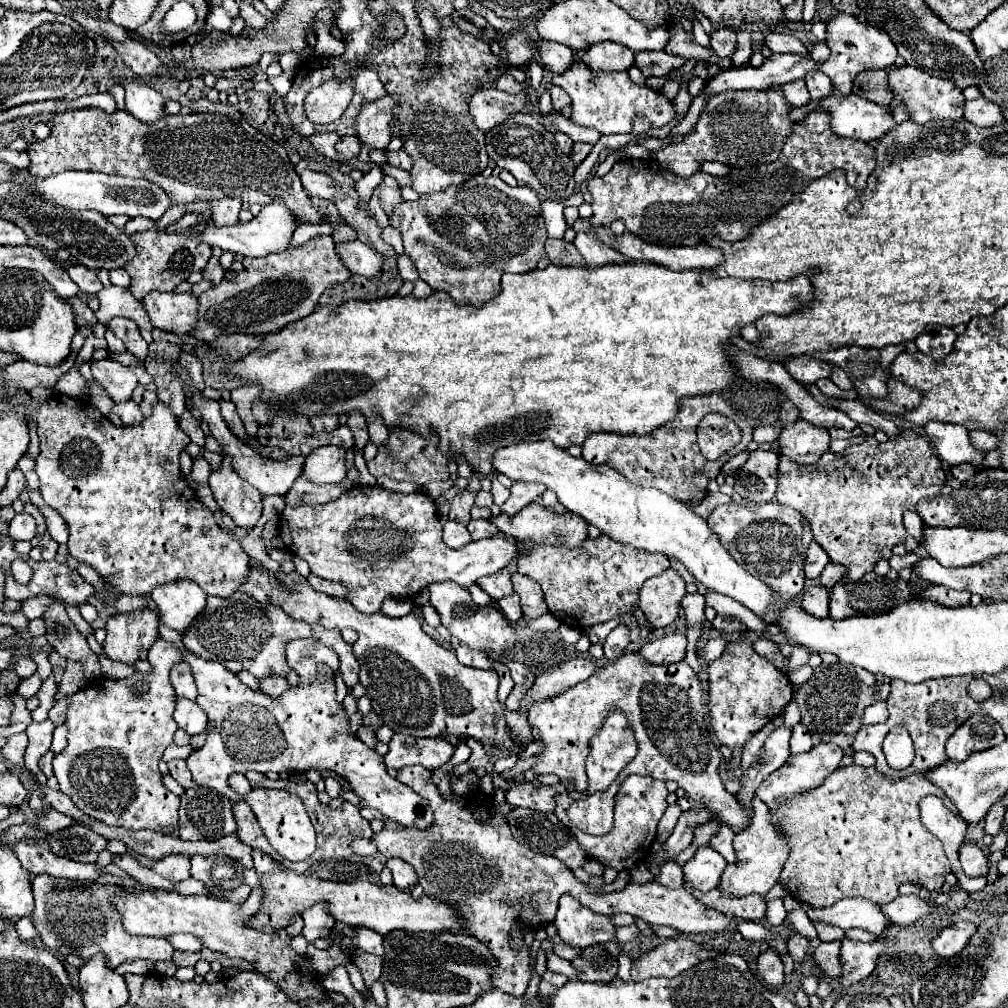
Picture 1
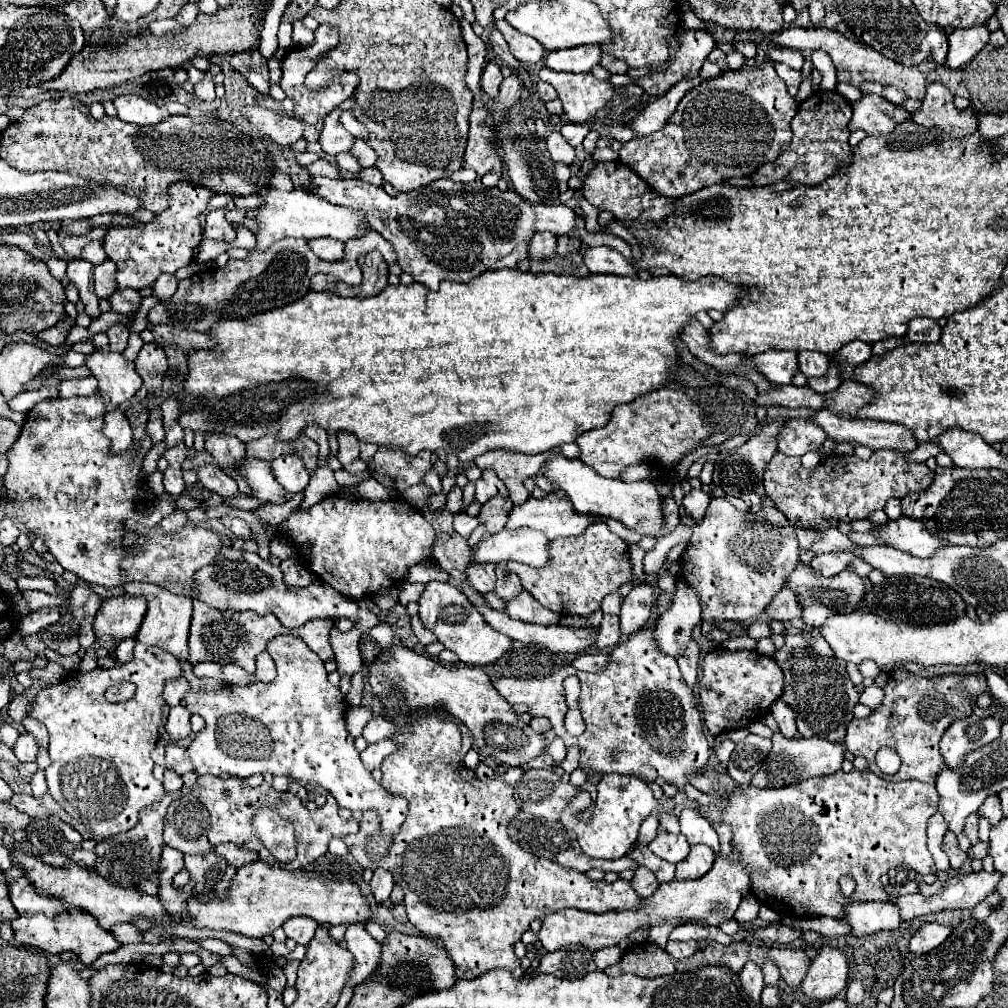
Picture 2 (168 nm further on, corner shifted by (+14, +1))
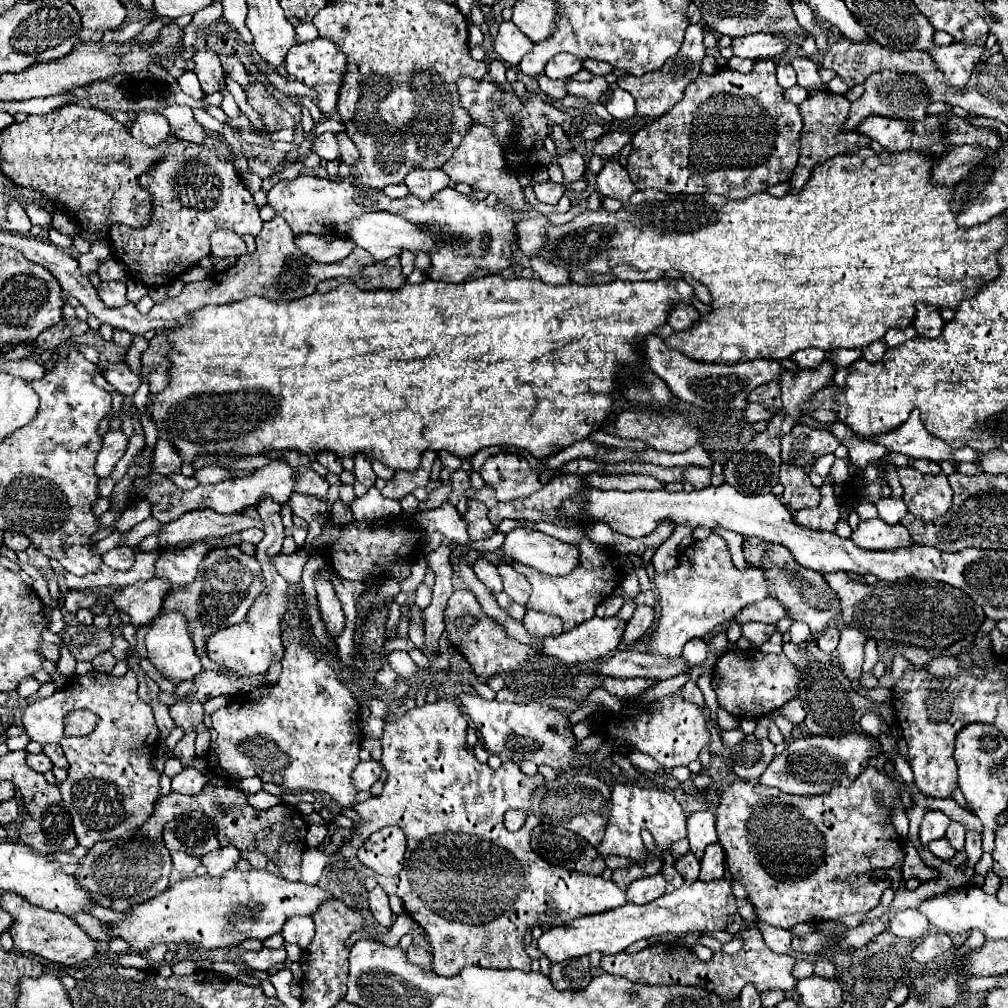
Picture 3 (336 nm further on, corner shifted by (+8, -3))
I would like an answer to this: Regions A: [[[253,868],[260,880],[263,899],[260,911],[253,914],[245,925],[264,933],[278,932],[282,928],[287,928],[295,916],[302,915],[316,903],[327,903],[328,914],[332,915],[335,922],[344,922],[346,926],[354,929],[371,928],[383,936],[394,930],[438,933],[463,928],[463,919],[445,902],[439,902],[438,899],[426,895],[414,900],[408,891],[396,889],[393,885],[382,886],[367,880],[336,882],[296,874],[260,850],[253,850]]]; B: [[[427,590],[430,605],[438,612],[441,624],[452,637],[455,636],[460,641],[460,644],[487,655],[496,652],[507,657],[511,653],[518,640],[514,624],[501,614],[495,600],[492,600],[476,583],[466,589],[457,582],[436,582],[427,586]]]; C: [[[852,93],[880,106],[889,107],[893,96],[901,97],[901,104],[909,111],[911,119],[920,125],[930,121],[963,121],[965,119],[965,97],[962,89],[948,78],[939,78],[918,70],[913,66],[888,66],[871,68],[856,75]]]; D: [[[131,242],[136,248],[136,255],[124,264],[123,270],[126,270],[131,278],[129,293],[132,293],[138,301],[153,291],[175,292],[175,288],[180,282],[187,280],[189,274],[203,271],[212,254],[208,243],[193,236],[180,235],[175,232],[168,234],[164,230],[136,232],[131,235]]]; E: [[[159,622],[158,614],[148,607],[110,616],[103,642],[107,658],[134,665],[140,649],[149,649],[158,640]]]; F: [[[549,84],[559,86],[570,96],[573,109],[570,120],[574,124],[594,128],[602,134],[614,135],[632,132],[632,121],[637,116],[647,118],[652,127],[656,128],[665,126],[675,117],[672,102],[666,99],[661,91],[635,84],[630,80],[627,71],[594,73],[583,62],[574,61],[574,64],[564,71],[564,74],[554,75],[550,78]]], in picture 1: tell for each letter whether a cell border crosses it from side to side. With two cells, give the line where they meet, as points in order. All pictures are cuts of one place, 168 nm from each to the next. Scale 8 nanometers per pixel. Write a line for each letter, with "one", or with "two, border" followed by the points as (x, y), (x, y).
A: one
B: two, border (467, 589), (472, 600), (478, 605), (495, 605)
C: two, border (890, 68), (887, 74), (887, 81), (894, 95)
D: one
E: one
F: one

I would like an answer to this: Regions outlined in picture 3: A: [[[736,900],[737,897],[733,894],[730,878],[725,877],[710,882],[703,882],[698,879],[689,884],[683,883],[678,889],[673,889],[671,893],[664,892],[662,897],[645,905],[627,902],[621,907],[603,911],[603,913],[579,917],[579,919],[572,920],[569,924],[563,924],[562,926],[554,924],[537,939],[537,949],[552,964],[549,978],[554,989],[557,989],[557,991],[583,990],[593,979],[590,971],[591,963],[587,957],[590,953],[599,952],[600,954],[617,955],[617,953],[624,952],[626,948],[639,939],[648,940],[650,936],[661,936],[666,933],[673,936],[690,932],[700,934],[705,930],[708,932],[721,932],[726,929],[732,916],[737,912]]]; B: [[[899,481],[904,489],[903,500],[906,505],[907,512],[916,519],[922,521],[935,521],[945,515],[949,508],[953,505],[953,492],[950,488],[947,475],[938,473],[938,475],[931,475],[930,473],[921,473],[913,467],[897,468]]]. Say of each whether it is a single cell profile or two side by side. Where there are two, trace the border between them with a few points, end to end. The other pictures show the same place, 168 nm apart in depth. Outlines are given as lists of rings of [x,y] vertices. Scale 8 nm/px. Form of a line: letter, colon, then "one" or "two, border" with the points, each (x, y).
A: two, border (586, 956), (566, 958), (552, 964)
B: one

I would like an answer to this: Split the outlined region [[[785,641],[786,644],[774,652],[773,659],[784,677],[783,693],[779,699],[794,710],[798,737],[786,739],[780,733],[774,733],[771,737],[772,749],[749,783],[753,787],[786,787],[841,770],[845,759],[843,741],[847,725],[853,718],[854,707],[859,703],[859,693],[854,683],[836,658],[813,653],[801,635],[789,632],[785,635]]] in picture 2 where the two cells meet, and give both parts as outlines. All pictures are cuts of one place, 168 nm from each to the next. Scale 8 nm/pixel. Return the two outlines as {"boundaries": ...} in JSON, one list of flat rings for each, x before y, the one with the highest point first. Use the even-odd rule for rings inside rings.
{"boundaries":[[[789,632,785,635,785,641,786,644,774,652,773,659,778,663,784,677,783,693,779,699,794,710,797,736,843,744,847,725,853,718,854,707,859,703,859,693,845,667,834,657,813,653,801,635]],[[774,733,772,749,766,760,762,762,762,768,752,777,753,787,779,788,787,785,795,785,799,781,811,779,811,777,823,777,837,773,845,757,845,747,841,743,832,743,820,738,792,738,786,739,780,733]]]}

